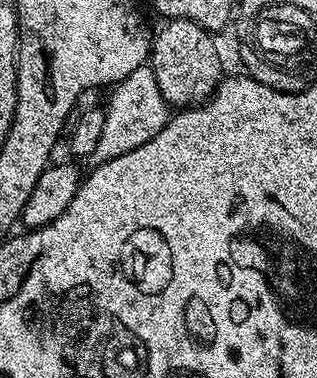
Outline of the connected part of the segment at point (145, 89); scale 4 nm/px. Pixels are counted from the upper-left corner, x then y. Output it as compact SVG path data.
M143 65L138 70L132 71L111 90L111 93L110 103L106 105L104 114L106 122L102 129L102 138L98 141L94 153L88 158L89 164L94 167L128 154L149 142L161 131L170 116L170 107L162 99L151 66Z

